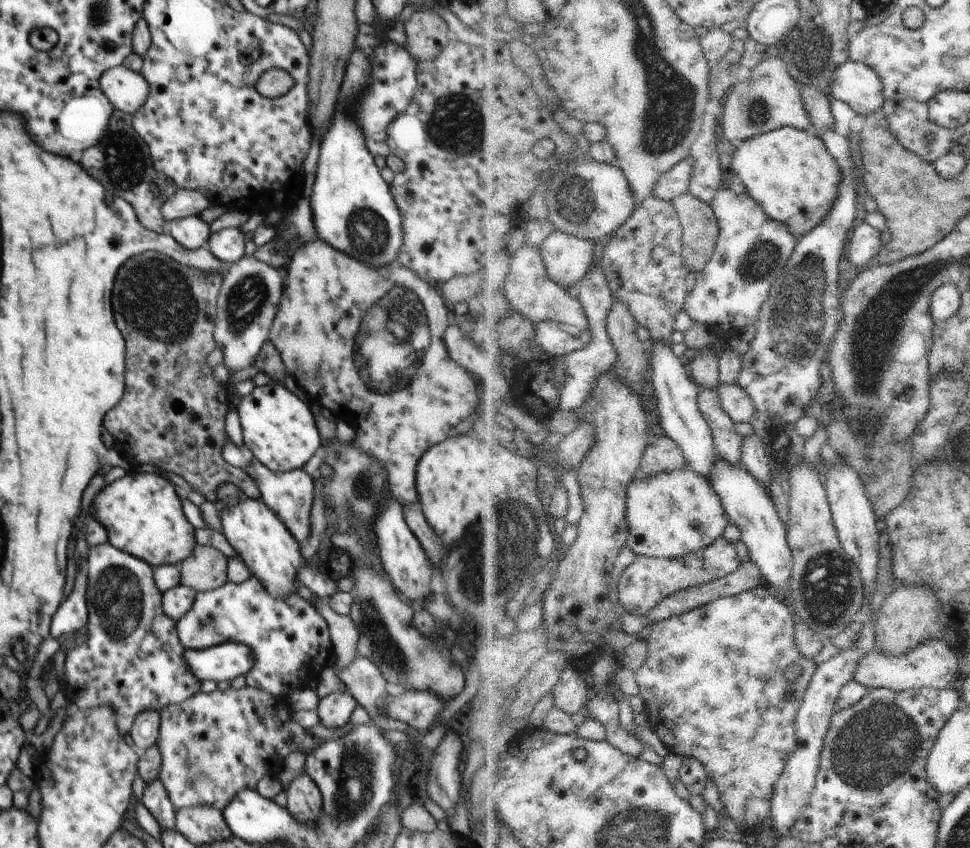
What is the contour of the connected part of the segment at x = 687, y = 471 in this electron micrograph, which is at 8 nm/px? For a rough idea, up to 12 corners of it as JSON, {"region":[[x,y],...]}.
{"region":[[690,464],[636,476],[627,546],[670,559],[702,552],[732,522]]}

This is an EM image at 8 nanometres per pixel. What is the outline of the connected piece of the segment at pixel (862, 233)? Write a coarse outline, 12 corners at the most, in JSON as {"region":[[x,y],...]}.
{"region":[[867,220],[849,241],[859,271],[883,251],[883,230]]}

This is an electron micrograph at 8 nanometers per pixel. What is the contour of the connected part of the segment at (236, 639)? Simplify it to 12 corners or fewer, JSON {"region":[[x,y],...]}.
{"region":[[256,576],[195,593],[185,650],[251,648],[248,686],[286,700],[334,654],[298,593]]}

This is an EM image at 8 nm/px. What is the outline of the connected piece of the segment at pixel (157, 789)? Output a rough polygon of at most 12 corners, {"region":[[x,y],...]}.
{"region":[[160,778],[146,783],[142,803],[161,828],[175,830],[175,808]]}

